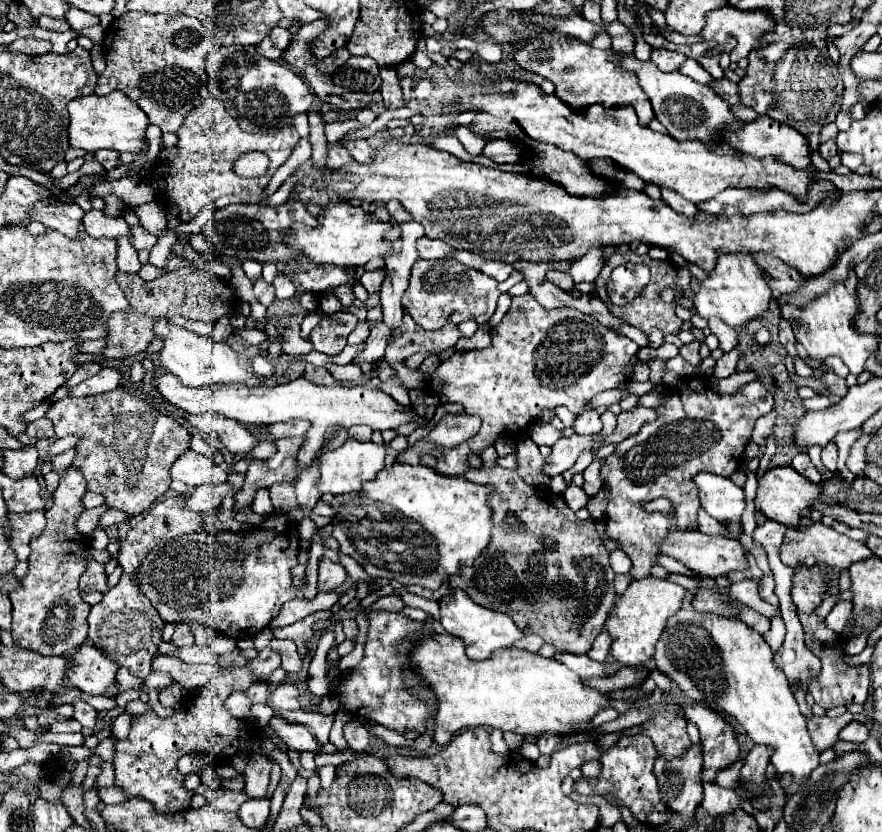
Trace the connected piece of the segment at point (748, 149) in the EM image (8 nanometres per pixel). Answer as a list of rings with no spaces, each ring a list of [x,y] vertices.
[[[759,116],[757,120],[745,124],[745,130],[741,130],[741,134],[733,134],[733,146],[737,146],[741,152],[745,152],[753,158],[771,156],[797,170],[807,170],[811,166],[811,152],[809,152],[807,138],[801,132],[797,132],[795,128],[781,124],[769,116]]]

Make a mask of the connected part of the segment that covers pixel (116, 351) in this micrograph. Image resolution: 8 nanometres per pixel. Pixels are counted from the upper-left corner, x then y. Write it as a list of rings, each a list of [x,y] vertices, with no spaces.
[[[195,266],[177,268],[151,282],[141,280],[137,274],[117,272],[117,284],[123,288],[131,308],[129,314],[115,314],[107,322],[109,336],[107,336],[107,348],[103,350],[103,356],[111,360],[121,360],[145,352],[153,340],[153,324],[157,318],[178,315],[189,320],[215,322],[227,314],[233,316],[239,310],[239,298],[235,294],[235,288],[223,278],[217,278],[213,272]]]

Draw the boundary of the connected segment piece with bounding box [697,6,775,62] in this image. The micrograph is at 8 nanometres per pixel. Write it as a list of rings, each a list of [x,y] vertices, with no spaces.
[[[713,10],[705,16],[705,26],[697,34],[701,42],[729,42],[729,36],[737,40],[737,46],[729,52],[731,62],[747,58],[753,48],[759,46],[765,34],[775,30],[775,22],[767,10]]]

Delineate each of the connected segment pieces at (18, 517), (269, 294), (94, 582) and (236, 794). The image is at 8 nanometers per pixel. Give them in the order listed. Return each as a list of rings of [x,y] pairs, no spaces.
[[[35,510],[31,514],[9,514],[9,524],[13,528],[11,532],[11,546],[21,562],[29,562],[31,546],[29,542],[37,538],[45,530],[45,514],[41,510]]]
[[[259,278],[259,280],[253,282],[253,294],[255,294],[255,298],[257,298],[265,308],[275,302],[273,284],[267,284],[263,278]]]
[[[89,562],[85,574],[81,576],[81,598],[85,598],[87,604],[99,604],[105,596],[105,592],[109,590],[107,584],[107,574],[105,574],[105,566],[99,562]]]
[[[241,788],[241,790],[209,790],[205,796],[207,796],[207,802],[221,812],[237,812],[239,806],[249,800],[245,788]]]

